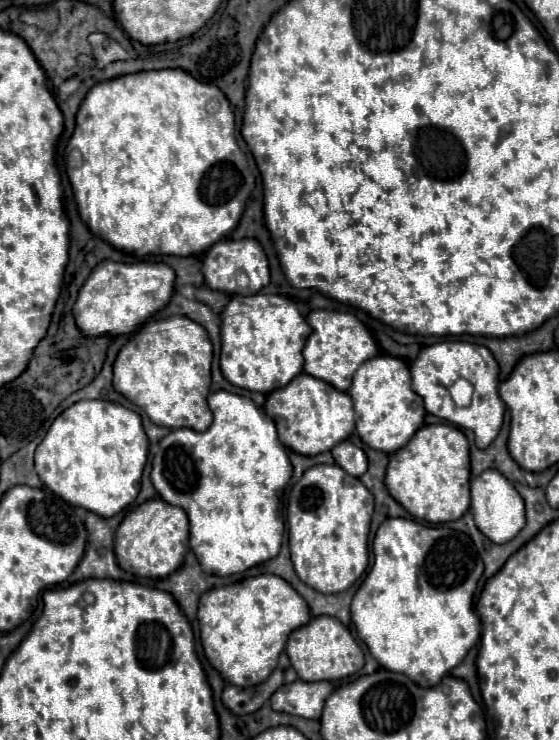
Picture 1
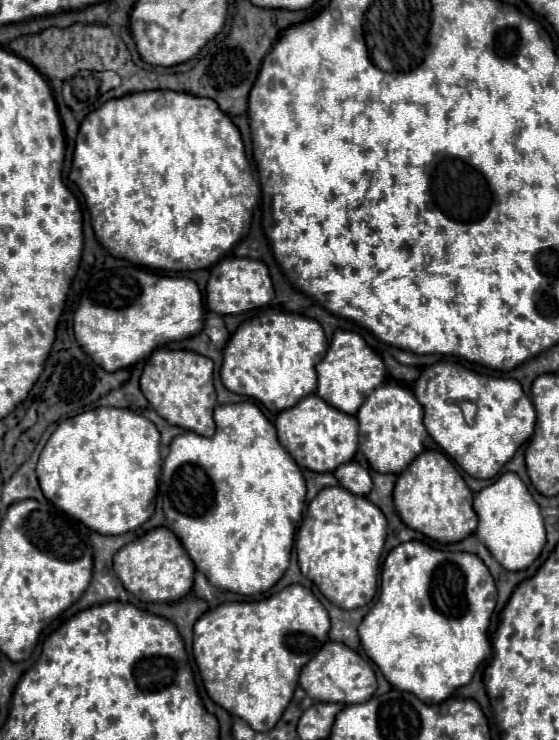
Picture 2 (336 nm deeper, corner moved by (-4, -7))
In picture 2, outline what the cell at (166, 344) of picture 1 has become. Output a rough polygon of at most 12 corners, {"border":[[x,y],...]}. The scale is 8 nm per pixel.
{"border":[[157,349],[141,391],[171,425],[215,433],[213,361]]}

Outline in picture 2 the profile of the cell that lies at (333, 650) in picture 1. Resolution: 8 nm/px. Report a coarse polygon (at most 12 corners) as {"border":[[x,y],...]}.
{"border":[[329,641],[303,667],[313,701],[365,703],[377,689],[371,665]]}

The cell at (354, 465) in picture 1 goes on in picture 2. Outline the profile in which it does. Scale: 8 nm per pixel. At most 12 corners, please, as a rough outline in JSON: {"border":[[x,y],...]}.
{"border":[[357,461],[337,467],[343,489],[365,497],[373,487],[369,473]]}

